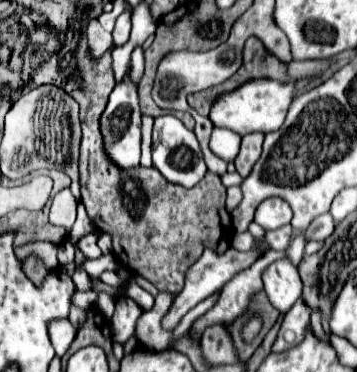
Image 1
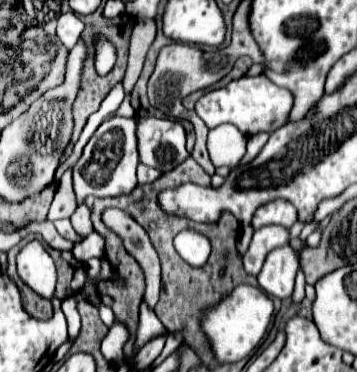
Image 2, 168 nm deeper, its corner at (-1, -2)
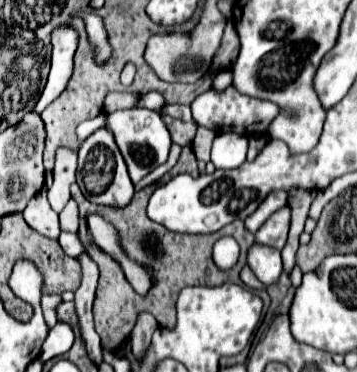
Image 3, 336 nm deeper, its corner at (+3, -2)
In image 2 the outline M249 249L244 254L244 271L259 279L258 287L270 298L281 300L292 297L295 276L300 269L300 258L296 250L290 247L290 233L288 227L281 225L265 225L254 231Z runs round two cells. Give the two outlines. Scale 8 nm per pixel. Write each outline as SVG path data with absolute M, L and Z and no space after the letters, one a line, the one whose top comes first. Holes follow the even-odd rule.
M265 225L254 231L249 249L244 254L244 271L250 276L260 274L267 255L280 247L290 244L288 227Z
M290 244L273 249L264 260L258 287L270 298L278 297L281 300L292 297L296 273L300 269L300 258Z

